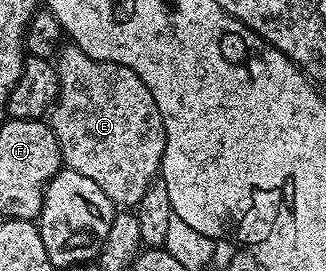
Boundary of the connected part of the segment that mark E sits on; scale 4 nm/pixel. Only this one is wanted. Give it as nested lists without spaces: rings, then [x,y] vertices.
[[[73,44],[63,45],[59,49],[56,55],[56,69],[58,72],[58,100],[48,111],[48,125],[52,128],[52,132],[60,144],[65,169],[80,172],[80,176],[88,176],[88,180],[95,182],[100,187],[100,192],[104,192],[104,196],[108,196],[108,200],[112,200],[115,207],[137,207],[138,201],[144,196],[144,192],[159,177],[162,169],[162,157],[164,156],[164,140],[166,139],[164,120],[160,116],[160,108],[156,108],[156,100],[152,100],[152,92],[148,92],[144,80],[140,80],[140,76],[136,76],[136,72],[132,72],[132,68],[121,66],[115,62],[92,60],[92,56],[80,52],[80,48]]]

